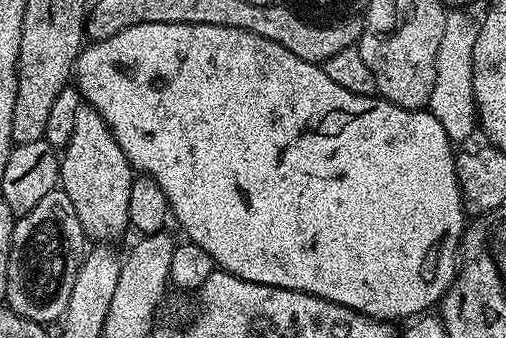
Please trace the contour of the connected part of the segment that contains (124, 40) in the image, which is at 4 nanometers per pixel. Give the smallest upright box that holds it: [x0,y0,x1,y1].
[74,22,466,322]

